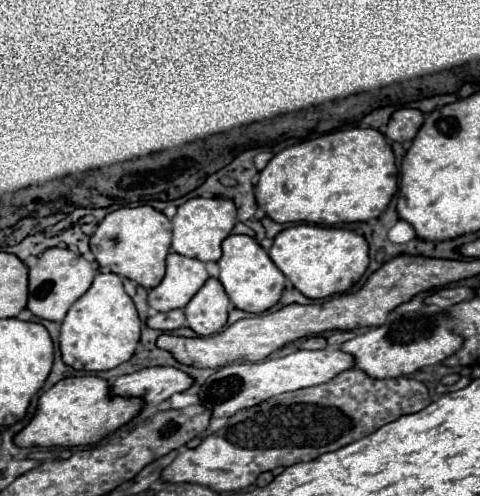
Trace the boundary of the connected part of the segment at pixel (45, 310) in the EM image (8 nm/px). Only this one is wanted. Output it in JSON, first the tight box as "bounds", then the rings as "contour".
{"bounds":[27,247,97,323],"contour":[[[51,247],[41,253],[35,267],[29,269],[29,303],[27,307],[33,315],[49,321],[61,323],[69,307],[89,289],[93,277],[97,275],[97,265],[83,259],[83,255],[73,253],[67,247]]]}

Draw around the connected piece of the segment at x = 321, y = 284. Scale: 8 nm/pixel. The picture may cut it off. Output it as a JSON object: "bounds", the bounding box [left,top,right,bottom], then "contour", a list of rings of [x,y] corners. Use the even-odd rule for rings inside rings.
{"bounds":[269,223,369,299],"contour":[[[301,223],[277,233],[269,257],[305,297],[325,299],[333,293],[347,291],[359,281],[369,265],[369,247],[365,237],[351,229]]]}

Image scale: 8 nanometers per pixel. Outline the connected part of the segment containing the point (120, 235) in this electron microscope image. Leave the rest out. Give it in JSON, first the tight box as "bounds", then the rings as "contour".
{"bounds":[89,205,171,289],"contour":[[[151,205],[123,207],[105,215],[91,235],[89,245],[101,269],[133,279],[145,289],[153,289],[165,275],[165,257],[171,251],[171,219]]]}

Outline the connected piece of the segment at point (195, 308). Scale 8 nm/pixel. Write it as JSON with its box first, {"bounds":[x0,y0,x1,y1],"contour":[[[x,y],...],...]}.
{"bounds":[185,277,231,337],"contour":[[[209,277],[185,307],[187,327],[203,337],[215,335],[225,327],[229,309],[231,301],[223,285],[219,283],[219,279]]]}

